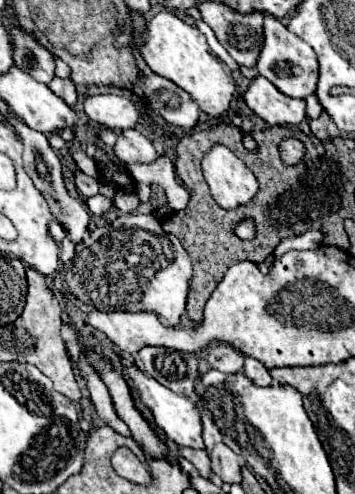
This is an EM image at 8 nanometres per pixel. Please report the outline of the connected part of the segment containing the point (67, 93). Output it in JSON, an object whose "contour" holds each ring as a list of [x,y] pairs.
{"contour":[[[53,77],[53,81],[49,83],[49,89],[61,97],[69,107],[73,107],[77,103],[77,91],[75,91],[75,85],[71,79],[59,79],[59,77]]]}

